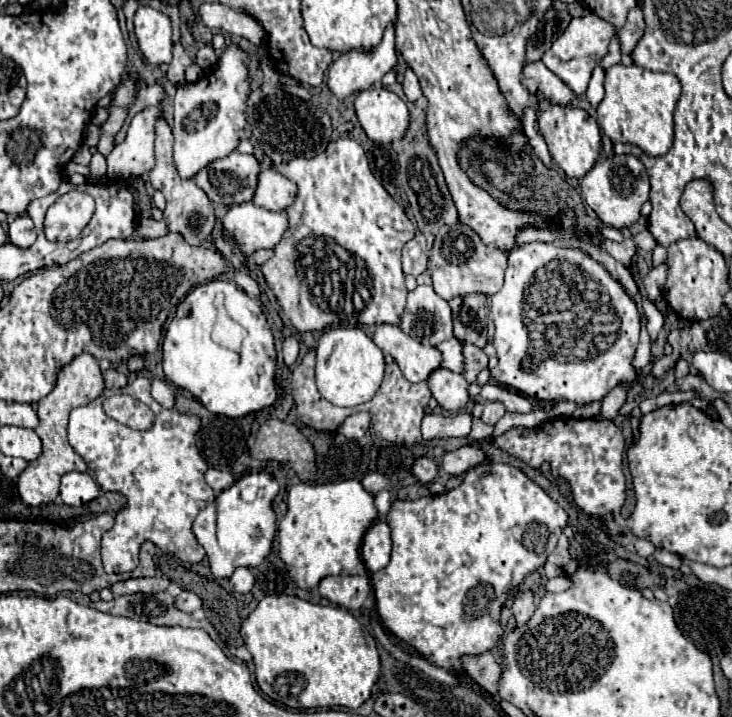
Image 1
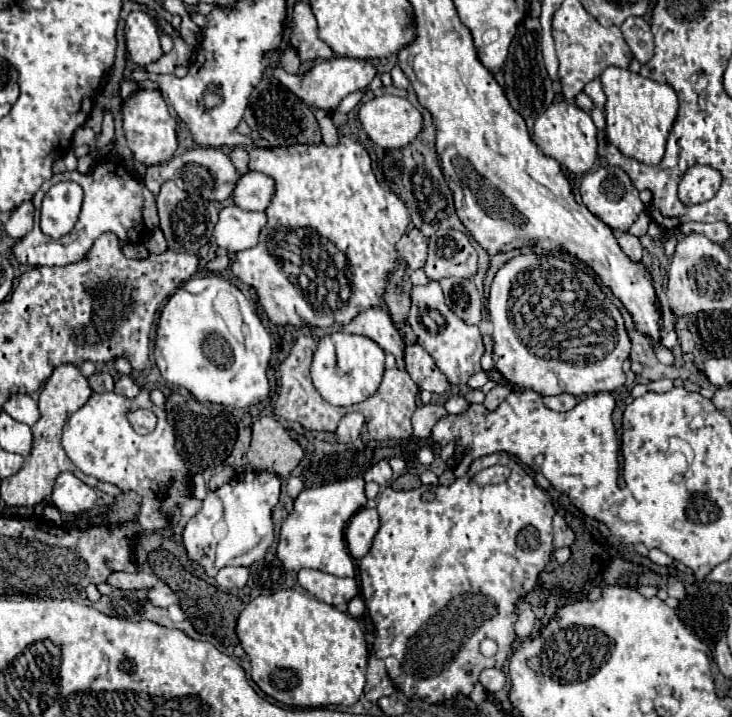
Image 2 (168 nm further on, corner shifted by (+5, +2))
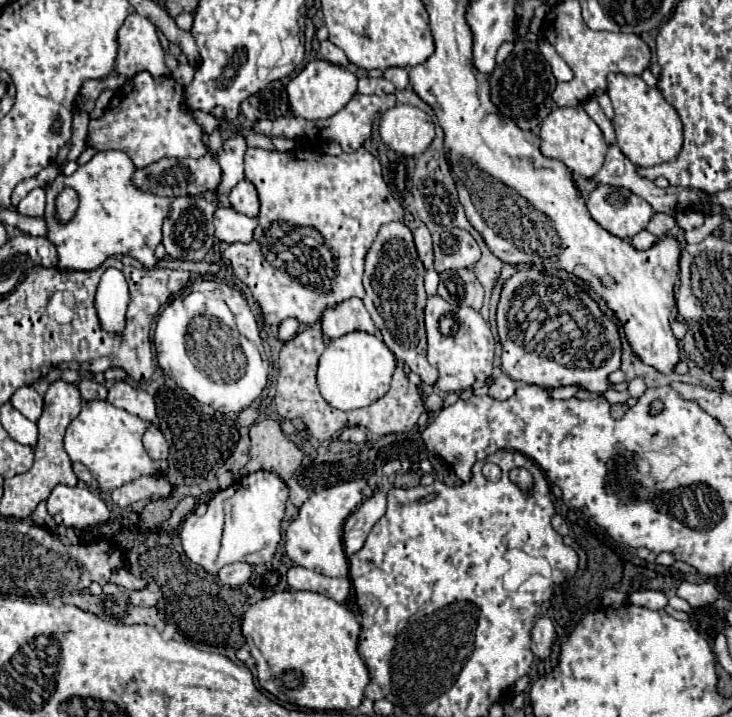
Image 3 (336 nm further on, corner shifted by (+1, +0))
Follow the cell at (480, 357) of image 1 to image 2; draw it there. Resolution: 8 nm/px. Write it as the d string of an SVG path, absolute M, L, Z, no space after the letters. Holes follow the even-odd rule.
M431 281L429 285L415 285L411 293L411 313L409 323L417 339L423 347L431 347L431 357L439 371L447 377L453 387L465 385L471 375L481 371L481 357L483 357L483 339L477 325L467 325L461 321L443 301L443 291L439 283Z

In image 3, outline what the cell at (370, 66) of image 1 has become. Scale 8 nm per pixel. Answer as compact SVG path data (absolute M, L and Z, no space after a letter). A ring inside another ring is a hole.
M309 61L287 85L291 111L303 119L327 119L341 111L357 93L357 81L357 75L349 67L333 65L329 61Z

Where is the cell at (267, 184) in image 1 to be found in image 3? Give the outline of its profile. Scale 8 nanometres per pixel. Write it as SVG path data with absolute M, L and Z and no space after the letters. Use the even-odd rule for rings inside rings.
M243 179L239 181L231 193L229 193L229 201L231 201L231 207L247 217L257 217L259 215L259 195L257 195L257 189L251 181Z

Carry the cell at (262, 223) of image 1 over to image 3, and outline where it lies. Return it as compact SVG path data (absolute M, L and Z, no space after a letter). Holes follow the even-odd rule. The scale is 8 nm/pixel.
M219 207L215 211L215 237L225 243L249 243L253 239L253 231L257 227L257 219L251 219L243 213L237 213L231 207Z

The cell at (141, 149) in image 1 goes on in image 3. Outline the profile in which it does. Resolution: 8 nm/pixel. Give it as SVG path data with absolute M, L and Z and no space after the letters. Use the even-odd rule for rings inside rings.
M147 71L137 73L123 89L115 93L101 119L89 121L89 143L99 149L117 149L131 157L137 169L143 169L163 157L193 157L205 155L201 129L187 115L183 105L183 87L171 77L153 77Z

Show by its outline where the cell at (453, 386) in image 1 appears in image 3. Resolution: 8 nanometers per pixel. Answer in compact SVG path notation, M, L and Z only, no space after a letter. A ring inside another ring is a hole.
M387 223L381 227L369 255L365 257L365 307L377 323L385 345L393 351L393 355L409 365L413 373L421 377L427 385L437 385L439 373L427 361L427 341L425 341L425 325L423 325L423 307L427 301L423 289L423 263L417 257L413 235L403 223Z

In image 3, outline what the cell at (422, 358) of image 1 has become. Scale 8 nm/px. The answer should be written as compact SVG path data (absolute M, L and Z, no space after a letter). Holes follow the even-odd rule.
M347 299L345 303L339 303L335 309L325 311L325 315L321 317L321 327L323 335L329 339L343 337L351 331L365 331L375 337L381 337L361 299Z

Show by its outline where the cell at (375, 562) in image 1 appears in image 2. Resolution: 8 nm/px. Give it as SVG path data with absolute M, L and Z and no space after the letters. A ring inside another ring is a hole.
M363 507L349 519L345 541L347 541L349 553L355 559L361 559L365 553L369 553L377 529L379 529L379 515L375 509Z

